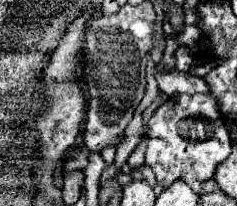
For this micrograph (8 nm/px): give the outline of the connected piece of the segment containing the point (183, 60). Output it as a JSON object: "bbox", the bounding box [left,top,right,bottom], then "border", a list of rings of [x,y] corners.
{"bbox":[176,47,194,71],"border":[[[180,47],[180,49],[176,51],[176,69],[178,69],[178,71],[188,71],[192,63],[194,63],[194,59],[190,57],[188,49],[182,49],[182,47]]]}

